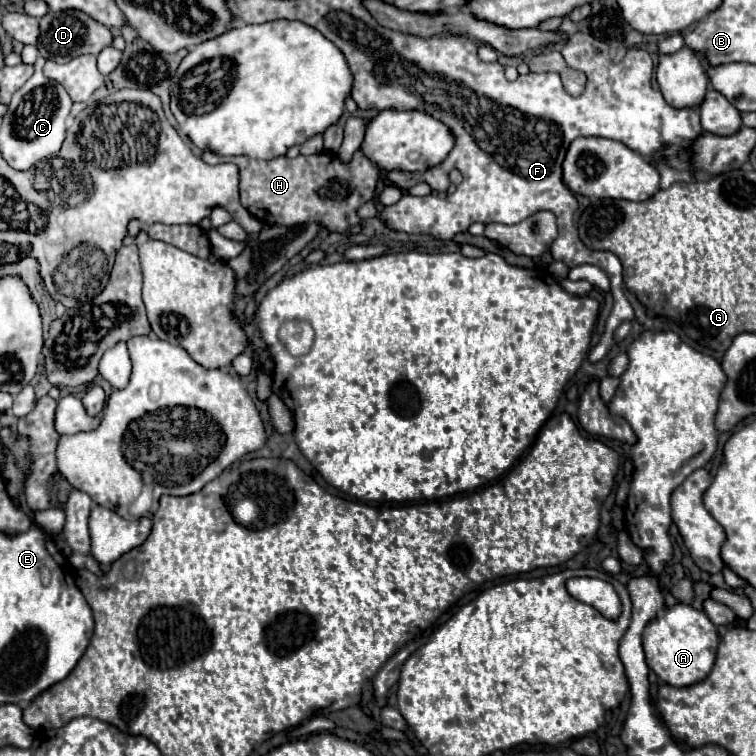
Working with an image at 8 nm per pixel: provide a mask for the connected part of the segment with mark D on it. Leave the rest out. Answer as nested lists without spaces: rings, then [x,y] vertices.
[[[61,10],[61,12],[47,12],[41,18],[41,34],[37,40],[39,54],[53,62],[69,62],[81,54],[99,54],[113,42],[113,34],[107,26],[93,20],[91,16],[79,10]]]

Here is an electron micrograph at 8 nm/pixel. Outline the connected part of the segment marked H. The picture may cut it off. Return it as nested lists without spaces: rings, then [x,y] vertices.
[[[203,152],[203,162],[219,164],[219,162],[233,162],[239,168],[239,198],[241,204],[263,224],[279,224],[279,226],[293,226],[303,222],[321,222],[331,232],[361,232],[361,218],[357,216],[357,208],[375,196],[375,186],[379,182],[377,166],[367,160],[361,152],[353,156],[349,164],[343,164],[335,154],[315,154],[315,156],[297,156],[287,158],[279,156],[273,160],[257,160],[249,156],[217,156],[213,152]]]

